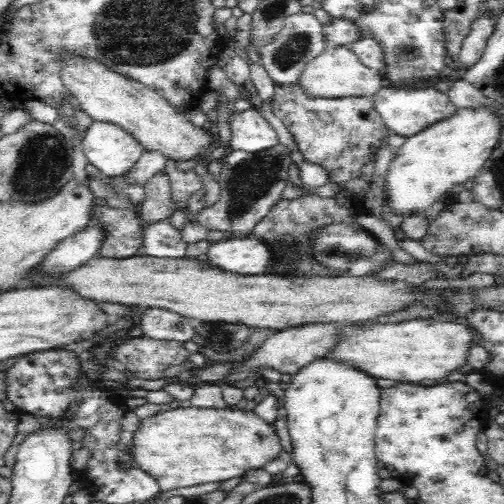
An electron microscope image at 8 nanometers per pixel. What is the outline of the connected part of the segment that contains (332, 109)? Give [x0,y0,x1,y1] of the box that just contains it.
[271,84,389,189]

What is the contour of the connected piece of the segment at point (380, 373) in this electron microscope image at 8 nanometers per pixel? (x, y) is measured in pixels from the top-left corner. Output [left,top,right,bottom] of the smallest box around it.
[330,319,479,383]

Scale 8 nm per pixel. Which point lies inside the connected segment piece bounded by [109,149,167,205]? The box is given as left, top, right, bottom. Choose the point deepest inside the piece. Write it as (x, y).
(131, 184)

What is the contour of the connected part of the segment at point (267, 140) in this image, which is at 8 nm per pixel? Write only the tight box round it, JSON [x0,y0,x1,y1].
[228,107,280,153]

